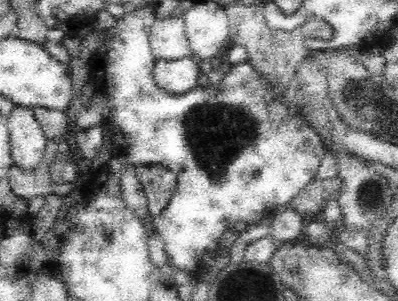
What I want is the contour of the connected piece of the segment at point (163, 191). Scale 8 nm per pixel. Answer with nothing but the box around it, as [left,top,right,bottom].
[135,165,177,217]

